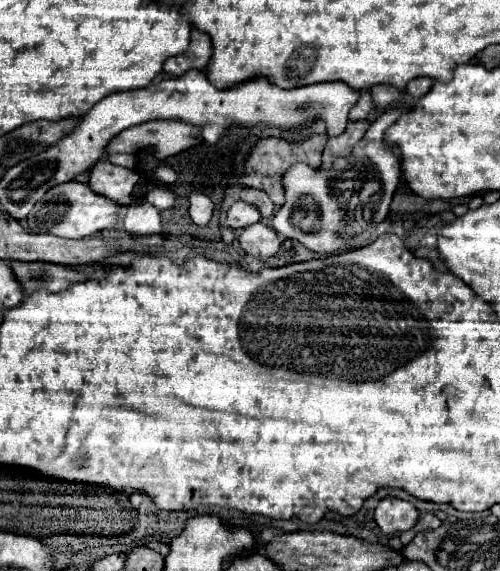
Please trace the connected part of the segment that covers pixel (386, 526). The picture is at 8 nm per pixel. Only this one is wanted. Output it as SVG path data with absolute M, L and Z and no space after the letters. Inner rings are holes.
M385 496L375 510L375 522L385 534L409 530L411 526L415 526L417 516L419 512L411 502L405 502L393 496Z

